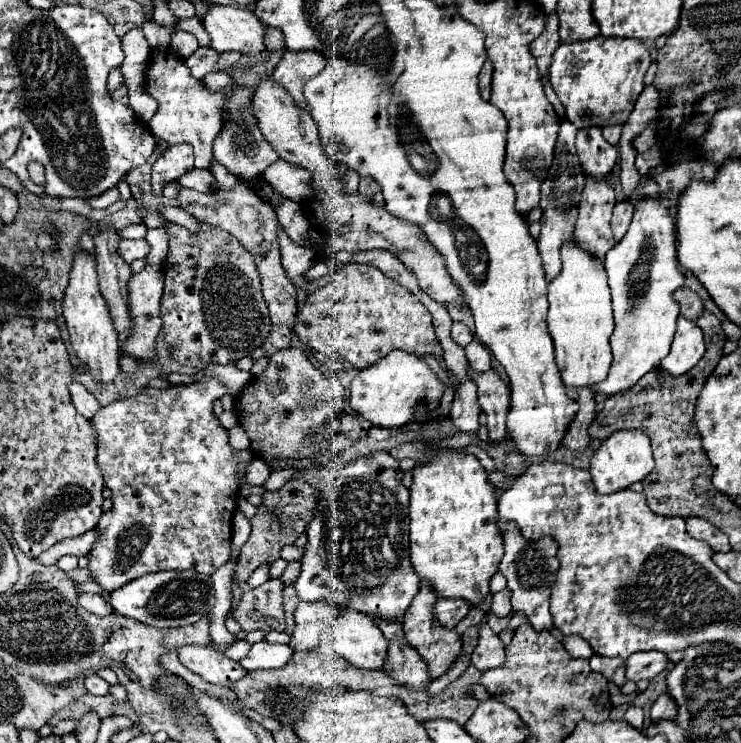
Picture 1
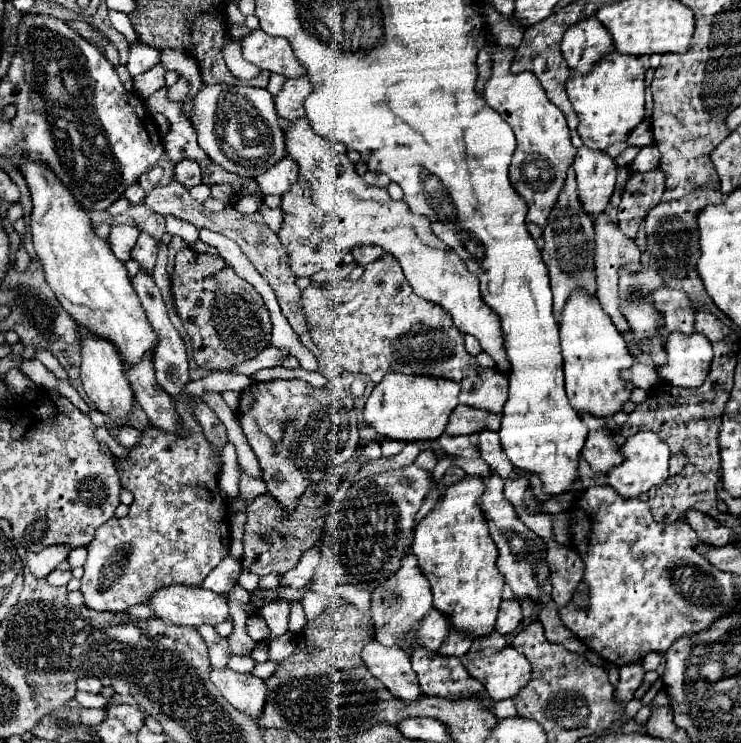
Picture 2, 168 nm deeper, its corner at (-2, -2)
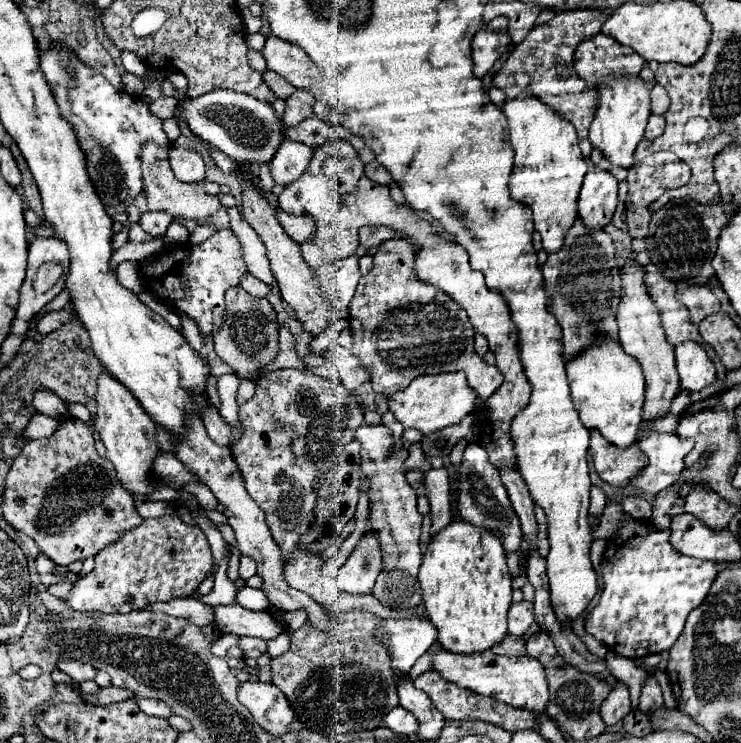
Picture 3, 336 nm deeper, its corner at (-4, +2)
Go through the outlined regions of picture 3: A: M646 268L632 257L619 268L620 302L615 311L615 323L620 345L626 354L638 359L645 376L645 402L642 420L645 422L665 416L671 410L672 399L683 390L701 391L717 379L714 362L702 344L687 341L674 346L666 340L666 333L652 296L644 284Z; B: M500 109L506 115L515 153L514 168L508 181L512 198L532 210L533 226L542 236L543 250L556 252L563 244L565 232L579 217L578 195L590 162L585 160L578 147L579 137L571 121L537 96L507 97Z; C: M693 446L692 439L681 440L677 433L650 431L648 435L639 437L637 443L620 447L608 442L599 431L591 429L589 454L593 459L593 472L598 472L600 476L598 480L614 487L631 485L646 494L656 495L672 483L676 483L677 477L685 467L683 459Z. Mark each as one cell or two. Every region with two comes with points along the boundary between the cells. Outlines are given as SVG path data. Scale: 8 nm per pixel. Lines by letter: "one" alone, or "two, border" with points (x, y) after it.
A: two, border (675, 347), (674, 362), (678, 375), (678, 384), (681, 388)
B: one
C: two, border (637, 442), (639, 450), (645, 457), (645, 462), (628, 481), (629, 484)

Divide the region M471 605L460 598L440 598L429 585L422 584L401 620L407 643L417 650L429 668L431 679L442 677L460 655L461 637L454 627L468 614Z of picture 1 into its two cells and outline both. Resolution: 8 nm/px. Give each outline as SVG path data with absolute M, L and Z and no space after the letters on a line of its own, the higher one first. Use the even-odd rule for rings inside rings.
M422 584L418 594L410 603L408 610L401 620L403 632L407 643L417 650L418 654L429 668L431 679L442 677L447 673L452 663L455 663L457 656L460 655L462 642L461 637L454 628L441 626L437 621L434 607L438 601L437 594L434 593L429 585Z
M440 598L436 601L434 613L441 626L454 628L471 610L468 601L460 598Z

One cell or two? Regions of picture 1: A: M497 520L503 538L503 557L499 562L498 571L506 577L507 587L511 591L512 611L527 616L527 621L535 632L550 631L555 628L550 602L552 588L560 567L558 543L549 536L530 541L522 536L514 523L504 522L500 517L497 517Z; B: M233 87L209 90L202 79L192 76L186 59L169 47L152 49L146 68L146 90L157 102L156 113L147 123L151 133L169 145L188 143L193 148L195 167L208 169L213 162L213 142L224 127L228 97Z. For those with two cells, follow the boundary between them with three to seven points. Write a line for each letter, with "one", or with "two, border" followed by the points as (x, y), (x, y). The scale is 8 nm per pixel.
A: one
B: one

